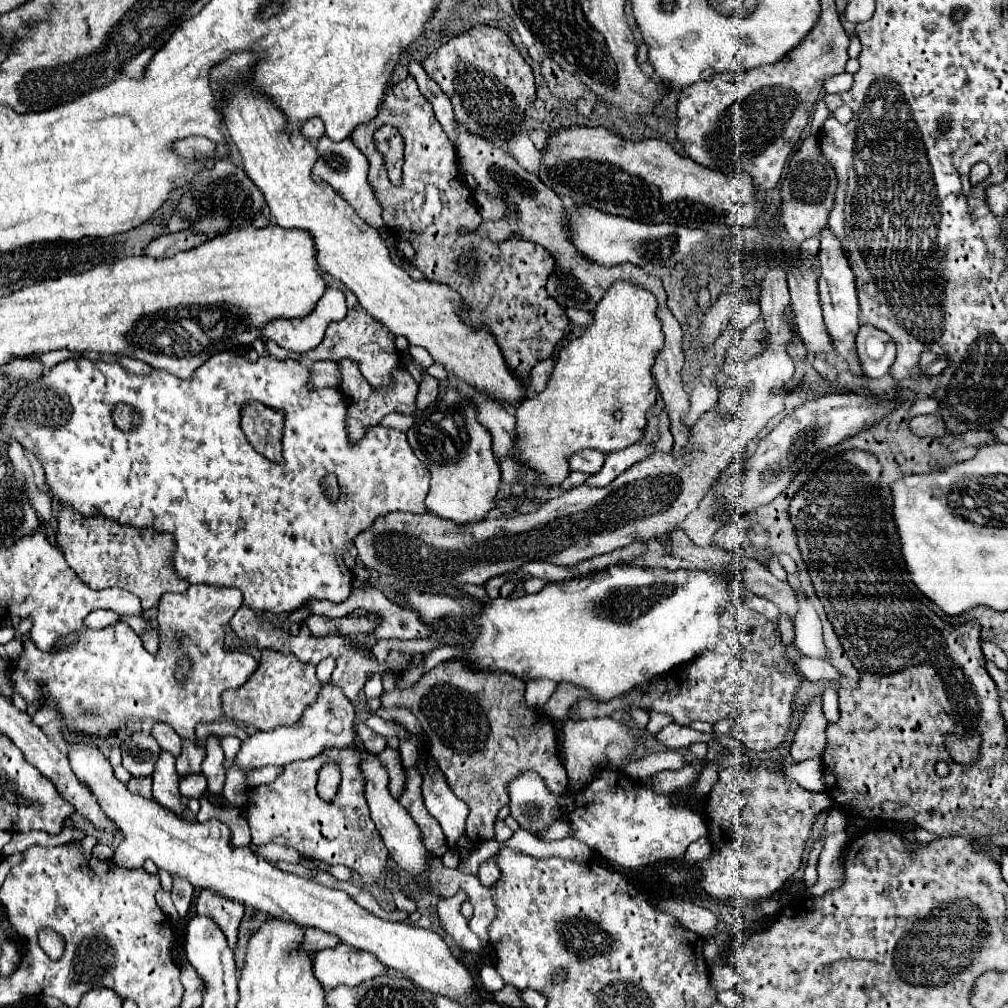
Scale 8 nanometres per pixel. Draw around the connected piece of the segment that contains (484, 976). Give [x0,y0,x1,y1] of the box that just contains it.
[479,967,505,993]

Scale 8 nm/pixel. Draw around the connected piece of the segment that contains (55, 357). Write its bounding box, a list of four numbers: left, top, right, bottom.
[39,349,82,368]

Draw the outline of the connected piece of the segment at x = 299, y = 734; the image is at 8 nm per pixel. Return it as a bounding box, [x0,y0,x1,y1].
[223,681,363,771]

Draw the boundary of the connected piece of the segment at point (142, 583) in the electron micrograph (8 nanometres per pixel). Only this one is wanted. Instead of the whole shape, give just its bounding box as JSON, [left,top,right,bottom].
[57,503,187,609]

